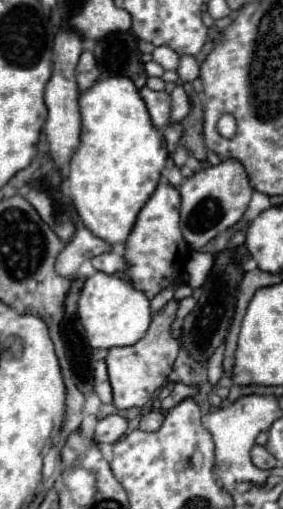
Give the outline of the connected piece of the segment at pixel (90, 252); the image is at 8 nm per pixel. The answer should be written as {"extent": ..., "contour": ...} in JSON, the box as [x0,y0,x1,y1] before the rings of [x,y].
{"extent":[56,228,110,280],"contour":[[[78,228],[76,234],[72,236],[72,240],[66,242],[64,250],[56,258],[56,272],[60,276],[72,280],[84,260],[90,260],[108,250],[110,250],[110,246],[104,240],[96,238],[88,228]]]}

